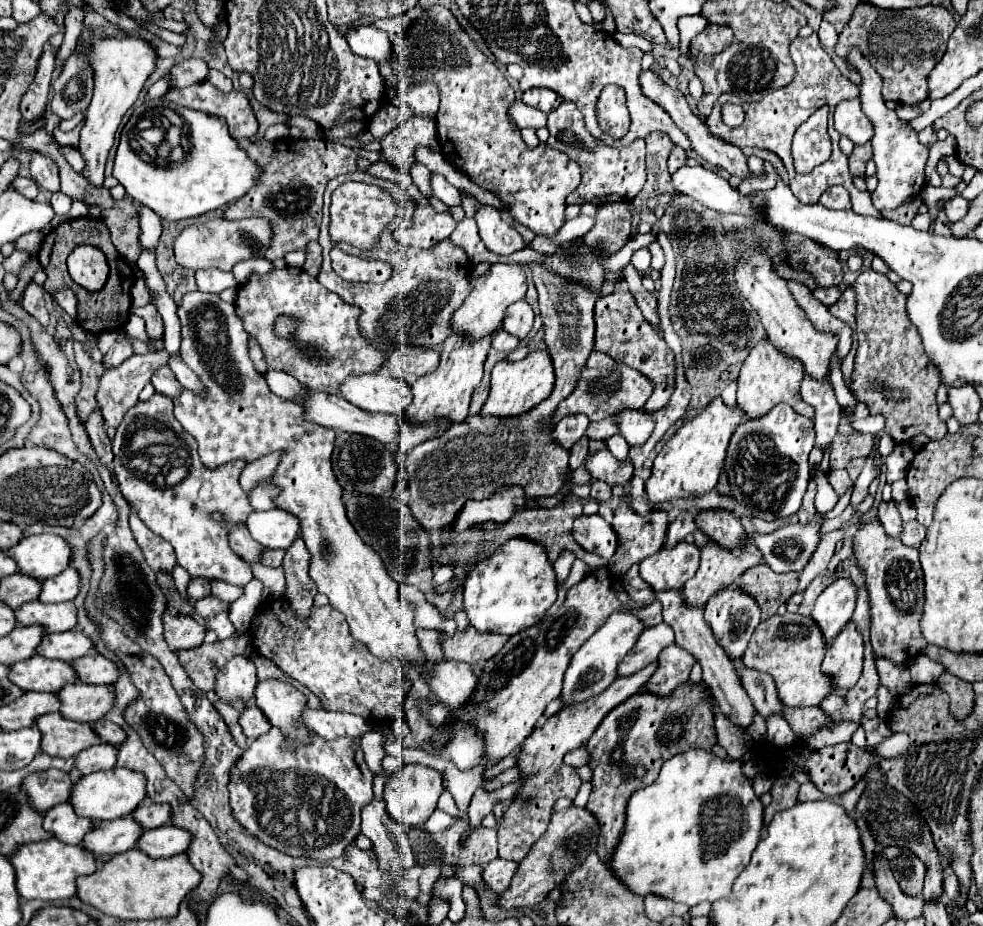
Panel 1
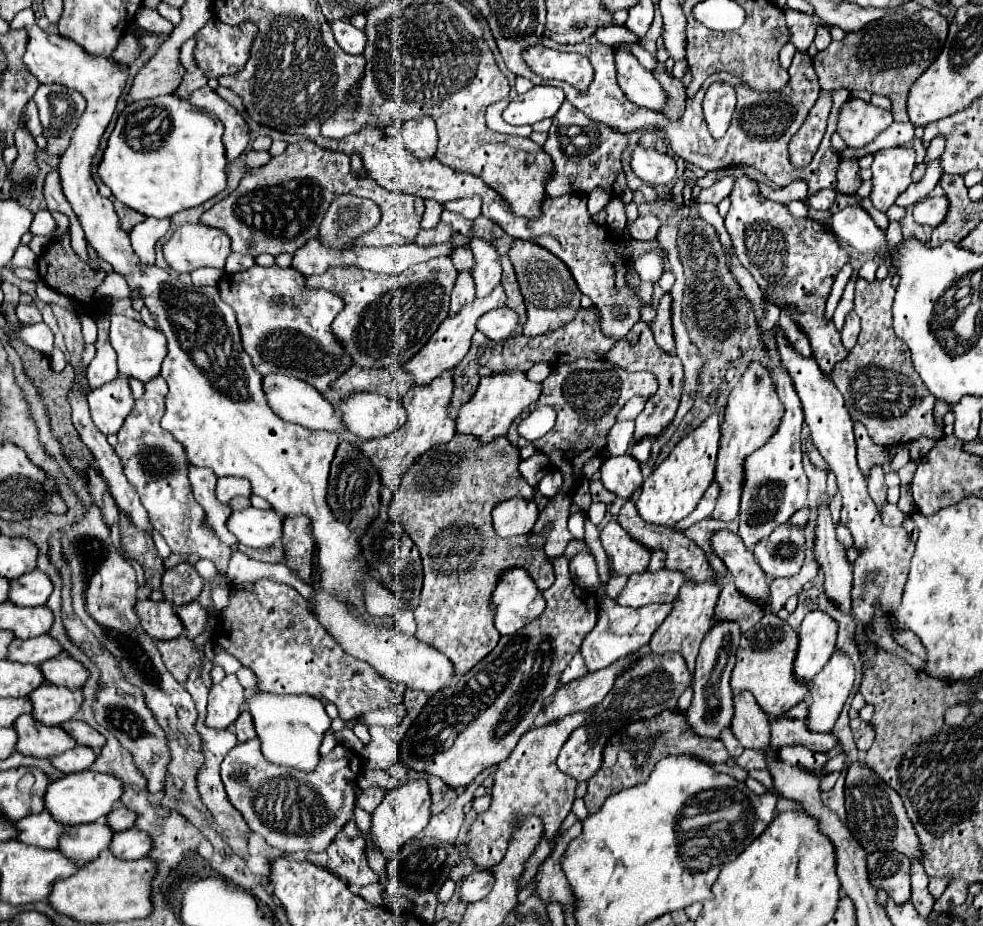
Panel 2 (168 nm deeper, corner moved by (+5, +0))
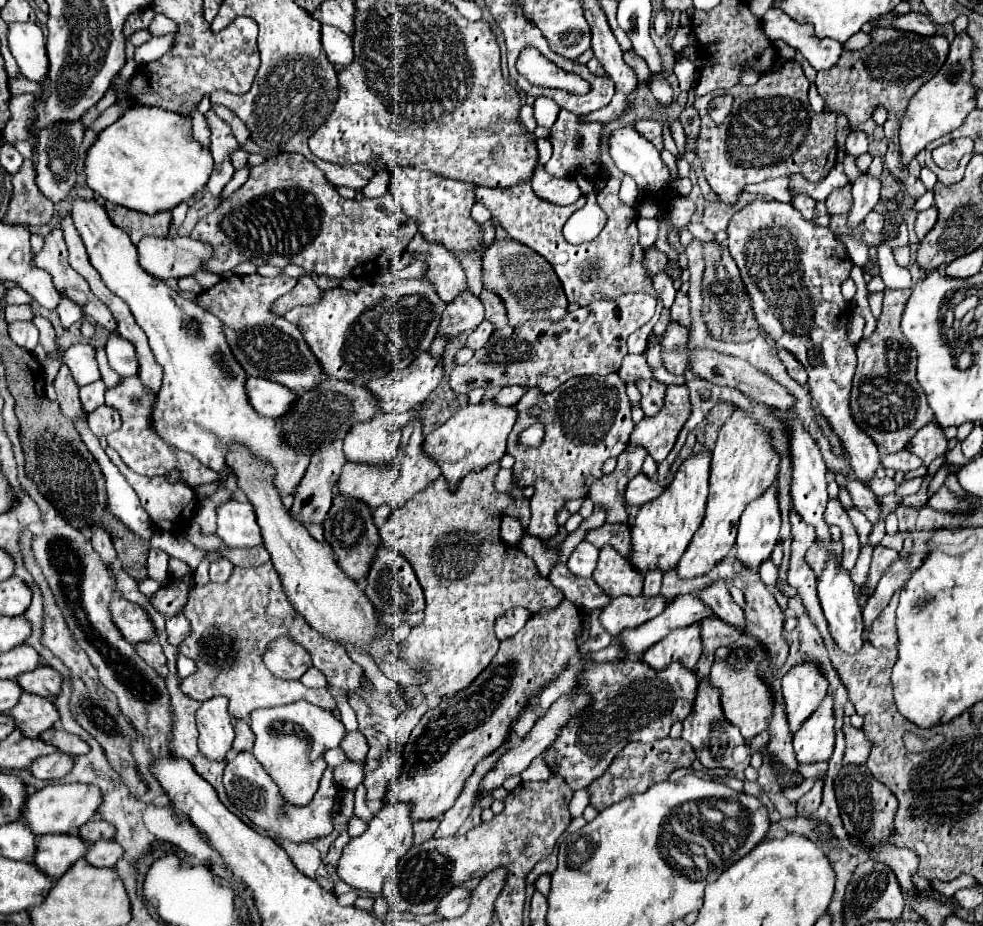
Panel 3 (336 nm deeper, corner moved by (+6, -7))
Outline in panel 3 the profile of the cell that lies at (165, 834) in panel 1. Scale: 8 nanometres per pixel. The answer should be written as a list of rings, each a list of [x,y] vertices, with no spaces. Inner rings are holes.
[[[105,840],[105,842],[93,842],[87,846],[87,852],[85,852],[85,860],[97,868],[111,868],[115,866],[115,862],[121,858],[123,850],[121,846],[117,846],[115,842],[111,840]]]

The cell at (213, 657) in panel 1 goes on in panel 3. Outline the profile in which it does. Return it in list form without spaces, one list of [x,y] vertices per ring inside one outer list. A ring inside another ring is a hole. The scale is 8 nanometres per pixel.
[[[141,642],[141,644],[135,644],[135,652],[137,656],[141,656],[159,676],[165,676],[167,674],[167,660],[165,660],[165,654],[159,646],[159,642]]]

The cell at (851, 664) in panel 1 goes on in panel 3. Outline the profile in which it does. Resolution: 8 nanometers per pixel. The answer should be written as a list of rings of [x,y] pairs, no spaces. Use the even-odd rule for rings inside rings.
[[[827,694],[821,706],[813,712],[813,716],[793,736],[797,762],[817,764],[817,762],[827,762],[831,758],[833,746],[835,746],[833,722],[835,722],[833,720],[833,696]]]

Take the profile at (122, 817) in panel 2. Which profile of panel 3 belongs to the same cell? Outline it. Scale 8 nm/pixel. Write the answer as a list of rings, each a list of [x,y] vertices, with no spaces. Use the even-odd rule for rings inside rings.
[[[91,818],[85,826],[81,826],[79,836],[85,842],[97,842],[97,840],[111,840],[113,832],[115,832],[115,828],[109,822],[105,822],[101,818]]]

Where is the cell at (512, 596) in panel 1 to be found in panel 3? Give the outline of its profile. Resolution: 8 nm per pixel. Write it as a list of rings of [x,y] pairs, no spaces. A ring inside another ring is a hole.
[[[513,608],[513,610],[507,610],[505,614],[501,614],[495,622],[495,636],[499,640],[505,640],[505,638],[511,638],[513,634],[517,634],[525,622],[529,620],[529,612],[523,610],[523,608]]]

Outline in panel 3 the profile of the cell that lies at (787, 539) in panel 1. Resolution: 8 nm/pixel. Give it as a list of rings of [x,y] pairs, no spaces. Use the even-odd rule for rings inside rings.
[[[767,560],[767,562],[763,562],[761,568],[759,568],[759,576],[761,576],[761,582],[763,582],[765,586],[773,586],[773,584],[777,582],[779,568],[777,568],[771,560]]]

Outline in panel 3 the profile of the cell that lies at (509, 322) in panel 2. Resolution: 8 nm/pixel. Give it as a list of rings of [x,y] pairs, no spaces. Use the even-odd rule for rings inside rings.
[[[483,320],[481,326],[477,326],[477,330],[473,330],[467,340],[465,340],[465,346],[471,348],[471,350],[479,350],[481,346],[485,346],[485,342],[489,340],[491,332],[495,330],[495,326],[489,322],[489,320]]]

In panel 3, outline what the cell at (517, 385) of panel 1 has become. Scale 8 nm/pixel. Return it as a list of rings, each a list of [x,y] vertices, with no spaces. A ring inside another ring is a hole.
[[[491,400],[475,404],[475,406],[465,406],[457,410],[443,426],[433,430],[431,434],[425,436],[423,450],[433,462],[439,464],[443,478],[449,484],[449,490],[457,490],[461,478],[469,472],[483,470],[491,462],[497,462],[505,454],[505,442],[507,436],[515,424],[517,412],[513,406],[495,406]]]

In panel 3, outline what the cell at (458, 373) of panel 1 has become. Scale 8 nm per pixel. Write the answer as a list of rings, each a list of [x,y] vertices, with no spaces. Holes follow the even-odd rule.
[[[417,414],[417,418],[403,428],[399,450],[391,464],[377,468],[377,466],[367,466],[367,464],[357,466],[357,464],[347,462],[341,470],[341,476],[337,482],[337,492],[341,492],[345,498],[357,498],[359,502],[365,502],[371,510],[375,510],[383,504],[387,504],[391,508],[401,508],[405,502],[409,502],[409,498],[413,498],[413,494],[419,494],[421,490],[425,490],[439,476],[441,476],[441,468],[431,458],[425,458],[421,422],[419,422],[419,414]]]

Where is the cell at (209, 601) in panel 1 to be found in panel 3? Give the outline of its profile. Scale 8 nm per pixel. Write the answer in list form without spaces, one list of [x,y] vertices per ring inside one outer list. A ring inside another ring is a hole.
[[[177,614],[167,620],[167,640],[171,646],[179,646],[191,634],[191,624],[183,614]]]

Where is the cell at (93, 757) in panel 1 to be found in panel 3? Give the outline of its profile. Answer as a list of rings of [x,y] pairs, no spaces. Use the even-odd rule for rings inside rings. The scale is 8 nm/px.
[[[55,752],[33,760],[33,764],[27,766],[27,772],[31,772],[39,780],[61,780],[69,774],[71,768],[73,768],[73,758],[67,754]]]

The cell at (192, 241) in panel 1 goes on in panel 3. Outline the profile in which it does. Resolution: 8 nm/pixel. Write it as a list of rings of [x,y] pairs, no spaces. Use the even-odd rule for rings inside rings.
[[[145,236],[137,244],[141,268],[161,280],[195,274],[201,264],[211,256],[211,252],[211,246],[193,238]]]

